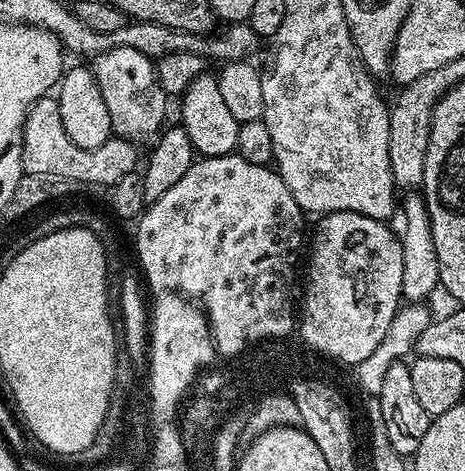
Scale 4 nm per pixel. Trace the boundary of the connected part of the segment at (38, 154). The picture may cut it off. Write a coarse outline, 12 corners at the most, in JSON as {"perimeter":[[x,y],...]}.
{"perimeter":[[55,98],[27,115],[22,168],[109,187],[139,168],[135,142],[76,147]]}

